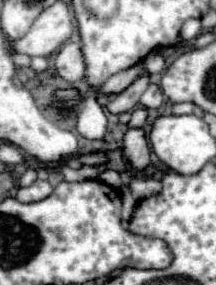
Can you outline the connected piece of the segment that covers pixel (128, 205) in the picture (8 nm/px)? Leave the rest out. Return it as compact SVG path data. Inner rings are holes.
M121 186L121 196L123 196L123 218L129 220L133 208L135 208L135 200L131 198L131 192L129 192L129 186Z

